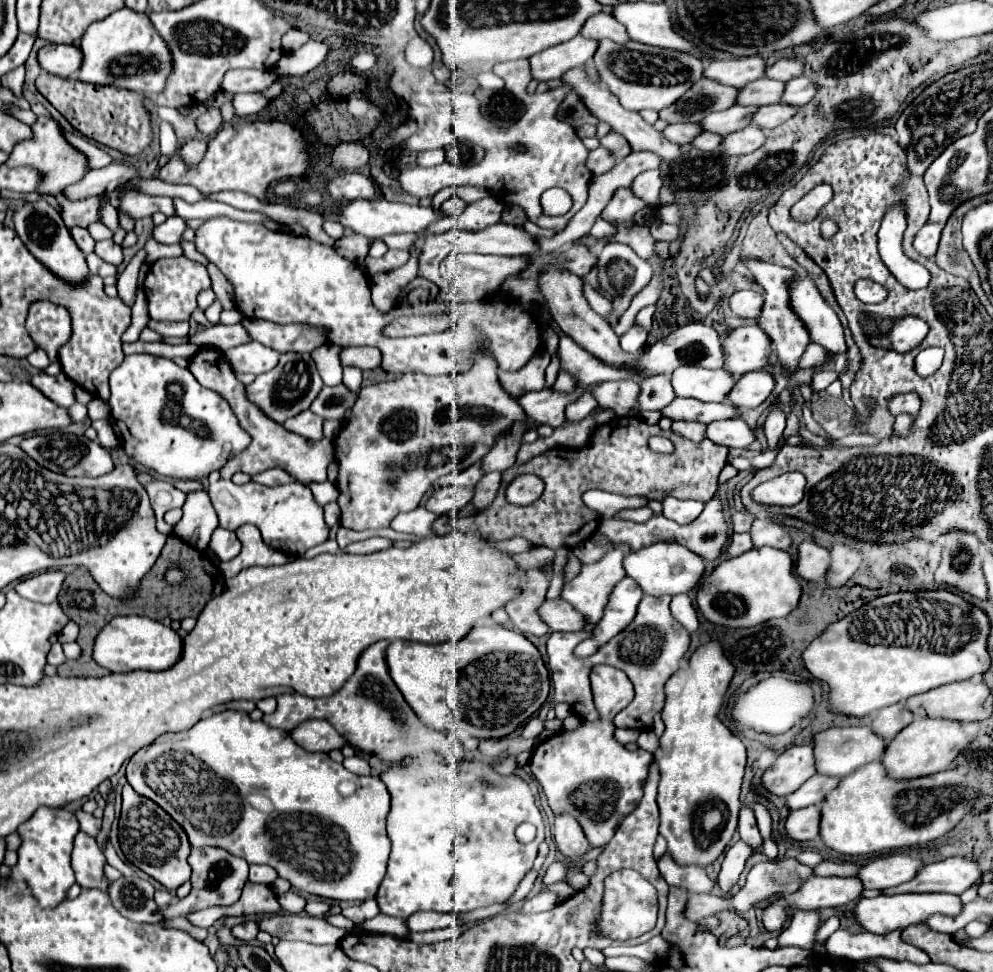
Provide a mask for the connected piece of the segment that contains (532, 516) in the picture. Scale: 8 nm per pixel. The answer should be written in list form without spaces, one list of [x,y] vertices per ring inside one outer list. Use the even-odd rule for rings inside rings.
[[[615,416],[609,424],[597,426],[589,438],[589,446],[581,450],[563,450],[553,448],[547,450],[527,464],[514,464],[513,468],[505,470],[503,482],[497,498],[489,508],[473,516],[471,528],[475,532],[495,536],[499,540],[523,536],[535,546],[547,548],[573,548],[591,538],[591,534],[599,526],[599,514],[589,510],[581,494],[589,488],[605,490],[611,494],[623,496],[647,496],[649,500],[663,500],[665,496],[675,496],[679,500],[699,500],[707,502],[717,492],[717,476],[727,464],[727,446],[715,444],[709,438],[701,442],[691,442],[685,436],[675,434],[673,430],[661,430],[659,426],[649,426],[639,416]],[[651,436],[665,436],[673,440],[673,454],[653,452],[649,448]],[[523,472],[533,472],[541,476],[545,482],[545,490],[539,500],[529,506],[513,506],[505,498],[505,488]]]

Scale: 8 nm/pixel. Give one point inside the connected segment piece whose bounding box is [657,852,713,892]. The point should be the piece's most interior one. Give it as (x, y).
(692, 878)

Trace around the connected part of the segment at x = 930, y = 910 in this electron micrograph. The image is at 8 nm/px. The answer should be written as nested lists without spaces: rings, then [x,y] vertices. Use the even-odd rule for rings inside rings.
[[[895,894],[895,896],[877,896],[877,898],[861,898],[855,906],[857,922],[873,932],[887,934],[893,930],[905,930],[911,924],[925,924],[931,914],[957,916],[963,910],[963,902],[953,894]]]

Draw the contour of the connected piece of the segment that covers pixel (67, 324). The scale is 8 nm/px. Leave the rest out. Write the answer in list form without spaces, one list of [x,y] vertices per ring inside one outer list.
[[[37,300],[29,306],[25,328],[33,342],[49,354],[49,360],[59,362],[59,348],[71,338],[71,316],[67,308]]]

